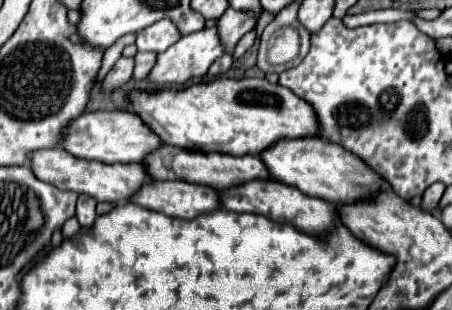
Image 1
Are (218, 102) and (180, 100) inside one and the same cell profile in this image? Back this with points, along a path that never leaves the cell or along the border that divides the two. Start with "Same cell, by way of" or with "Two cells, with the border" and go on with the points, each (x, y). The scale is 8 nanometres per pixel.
Same cell, by way of (192, 111)

